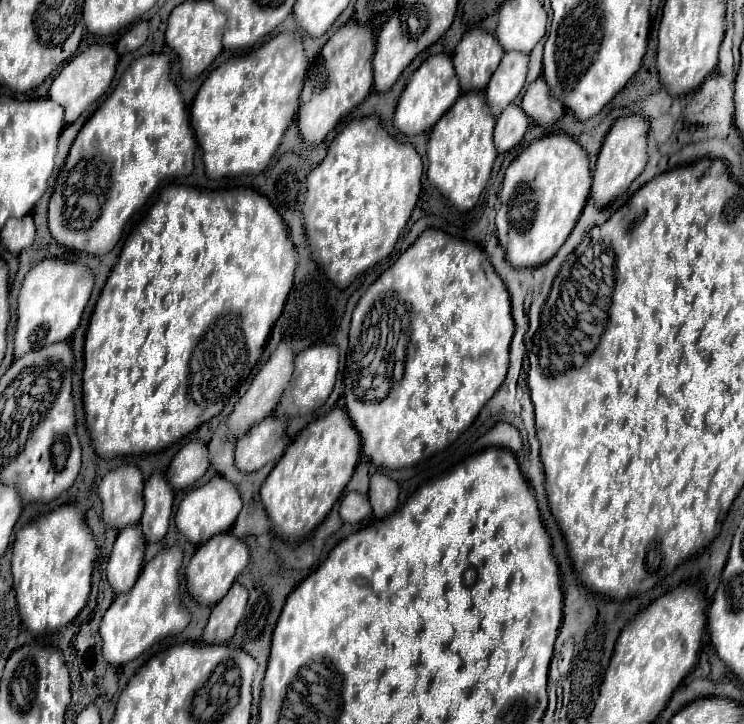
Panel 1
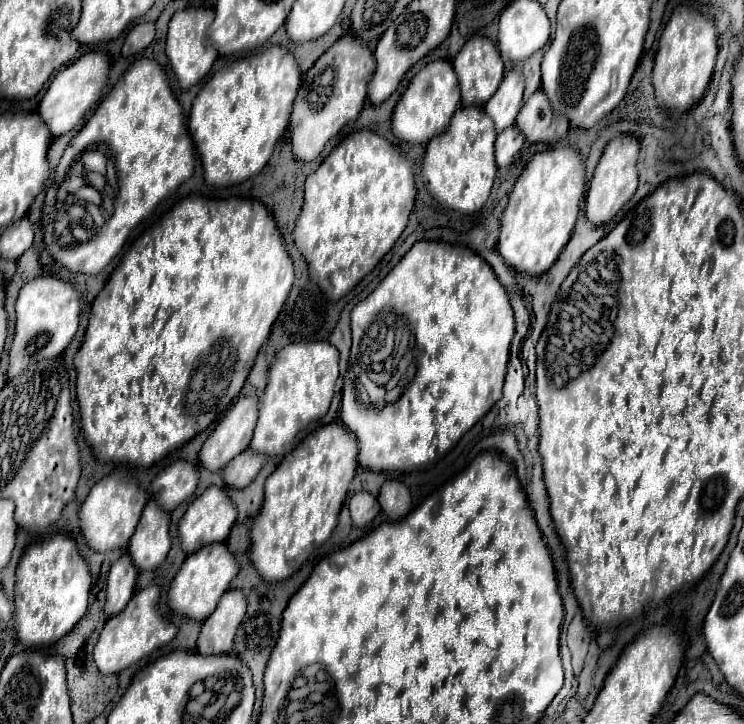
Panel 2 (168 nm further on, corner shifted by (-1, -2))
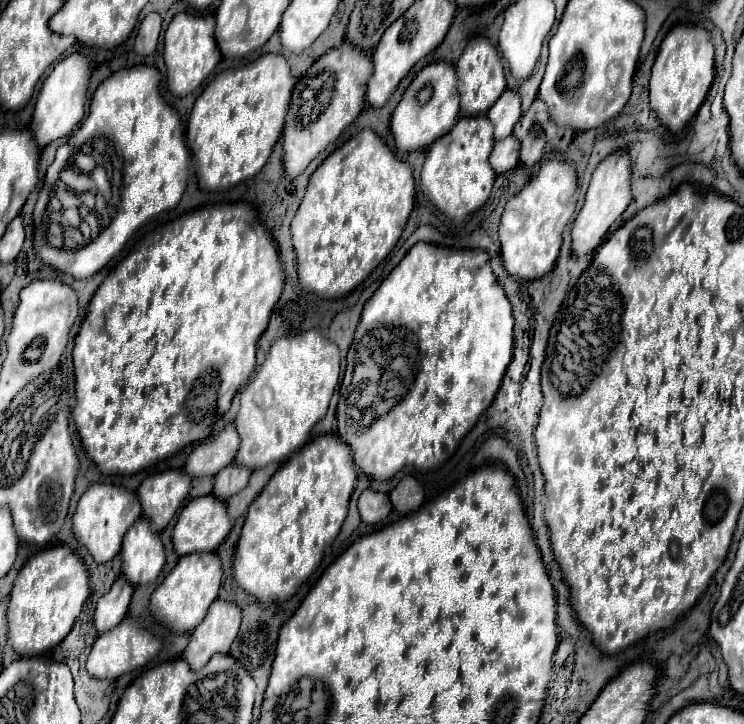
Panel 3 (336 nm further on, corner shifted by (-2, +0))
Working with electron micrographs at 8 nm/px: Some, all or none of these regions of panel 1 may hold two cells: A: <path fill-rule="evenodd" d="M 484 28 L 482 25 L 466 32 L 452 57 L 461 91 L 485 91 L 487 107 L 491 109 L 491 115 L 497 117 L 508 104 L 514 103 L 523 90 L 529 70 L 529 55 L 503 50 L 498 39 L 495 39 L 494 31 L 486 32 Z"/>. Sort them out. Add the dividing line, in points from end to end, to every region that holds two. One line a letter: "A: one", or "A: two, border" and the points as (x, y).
A: two, border (505, 51), (497, 68), (489, 78), (484, 88), (485, 90)

